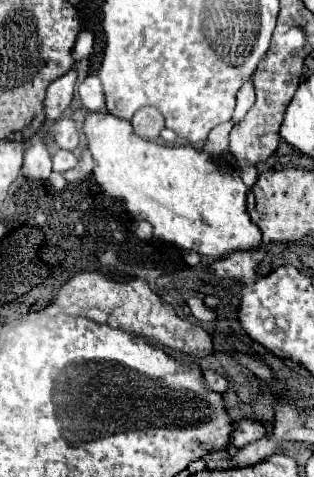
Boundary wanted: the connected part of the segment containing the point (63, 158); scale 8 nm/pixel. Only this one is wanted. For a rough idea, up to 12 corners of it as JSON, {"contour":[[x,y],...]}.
{"contour":[[58,151],[52,157],[54,171],[76,167],[78,157],[70,151]]}

